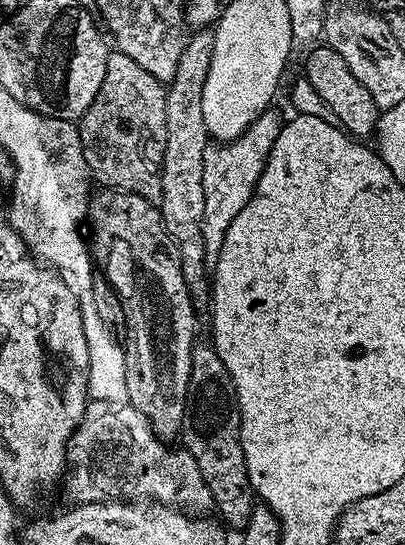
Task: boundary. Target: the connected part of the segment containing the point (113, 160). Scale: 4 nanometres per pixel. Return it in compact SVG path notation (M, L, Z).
M117 51L107 52L104 83L96 99L77 122L86 165L93 180L110 191L135 193L158 203L162 200L162 164L166 124L166 85L156 80L140 63Z

